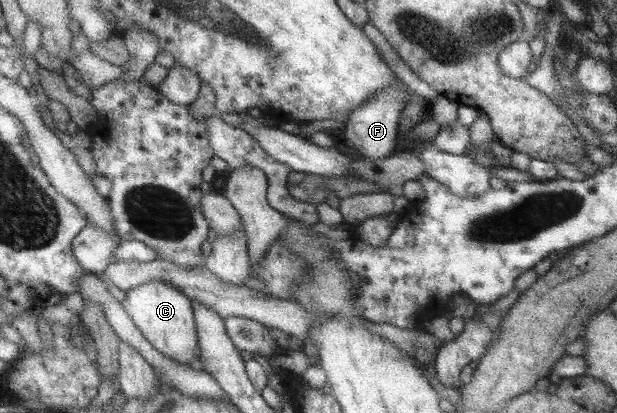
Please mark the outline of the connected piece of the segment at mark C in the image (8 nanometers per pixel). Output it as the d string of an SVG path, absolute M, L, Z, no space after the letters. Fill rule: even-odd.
M151 281L135 287L122 302L124 309L134 320L143 336L165 356L187 365L198 354L198 334L192 300L170 282Z

